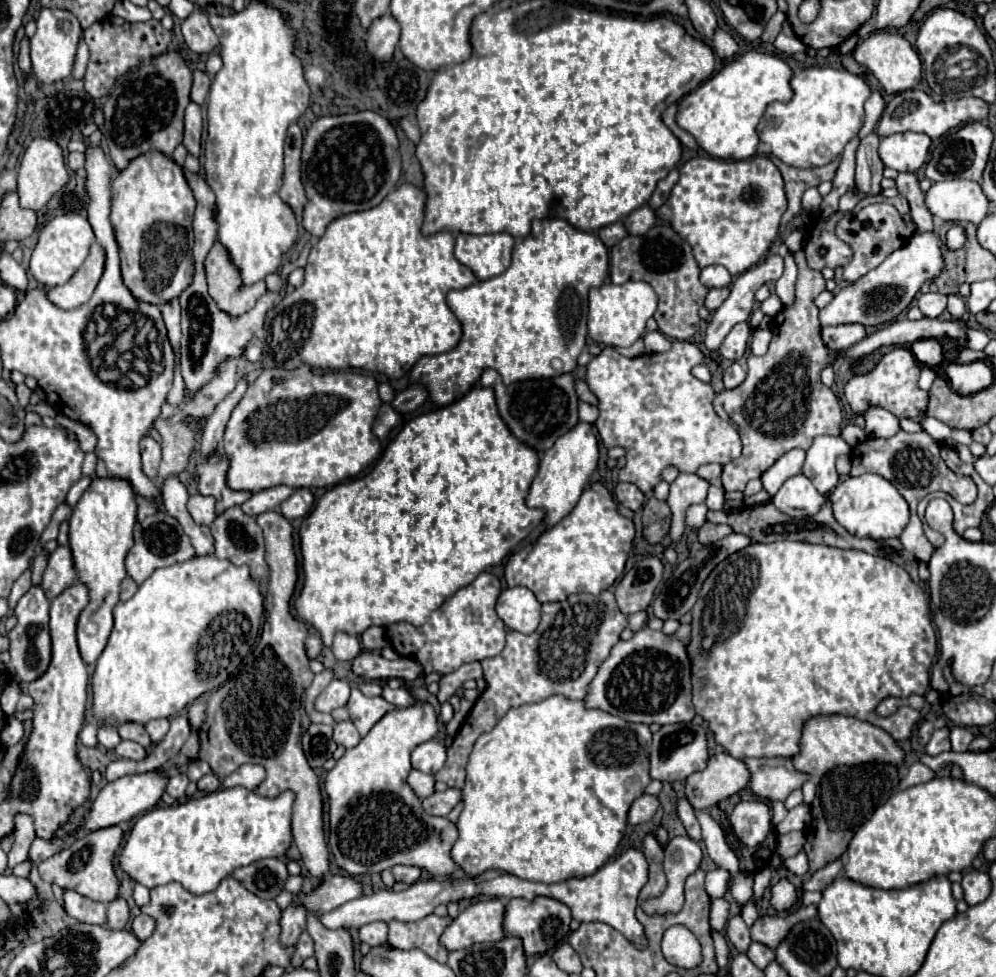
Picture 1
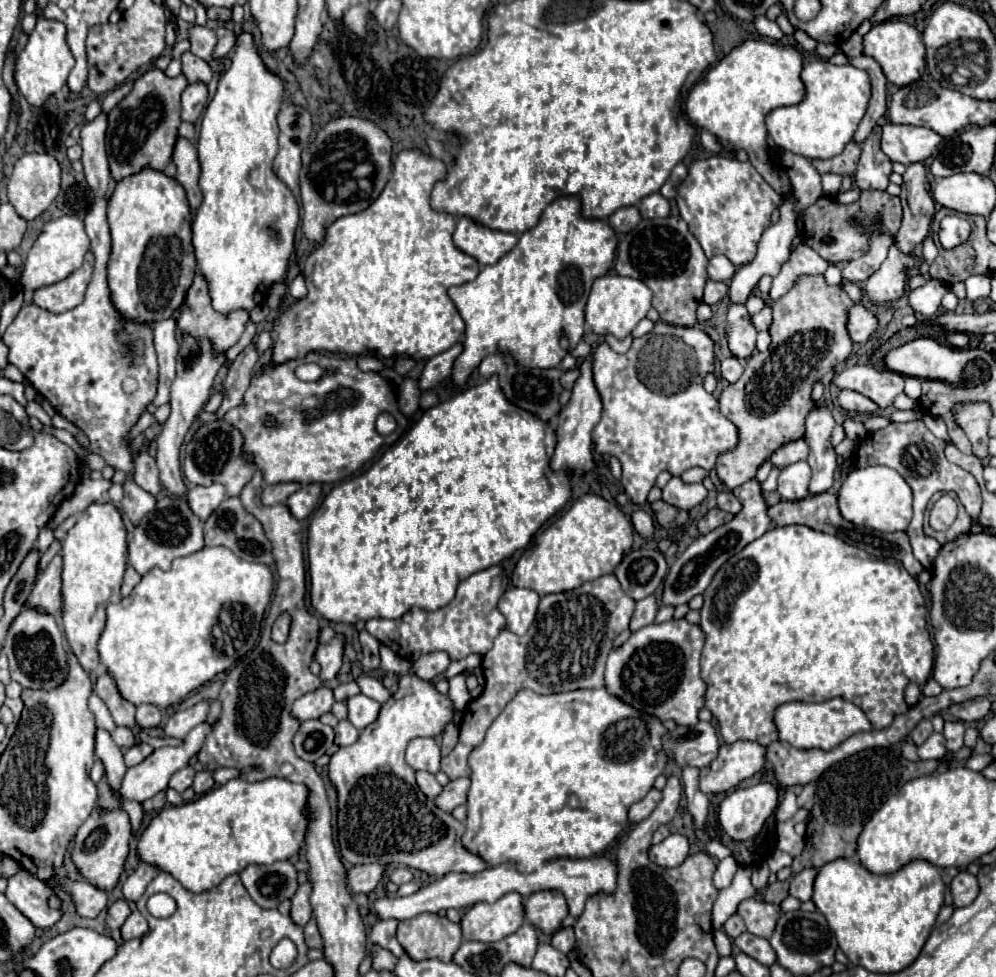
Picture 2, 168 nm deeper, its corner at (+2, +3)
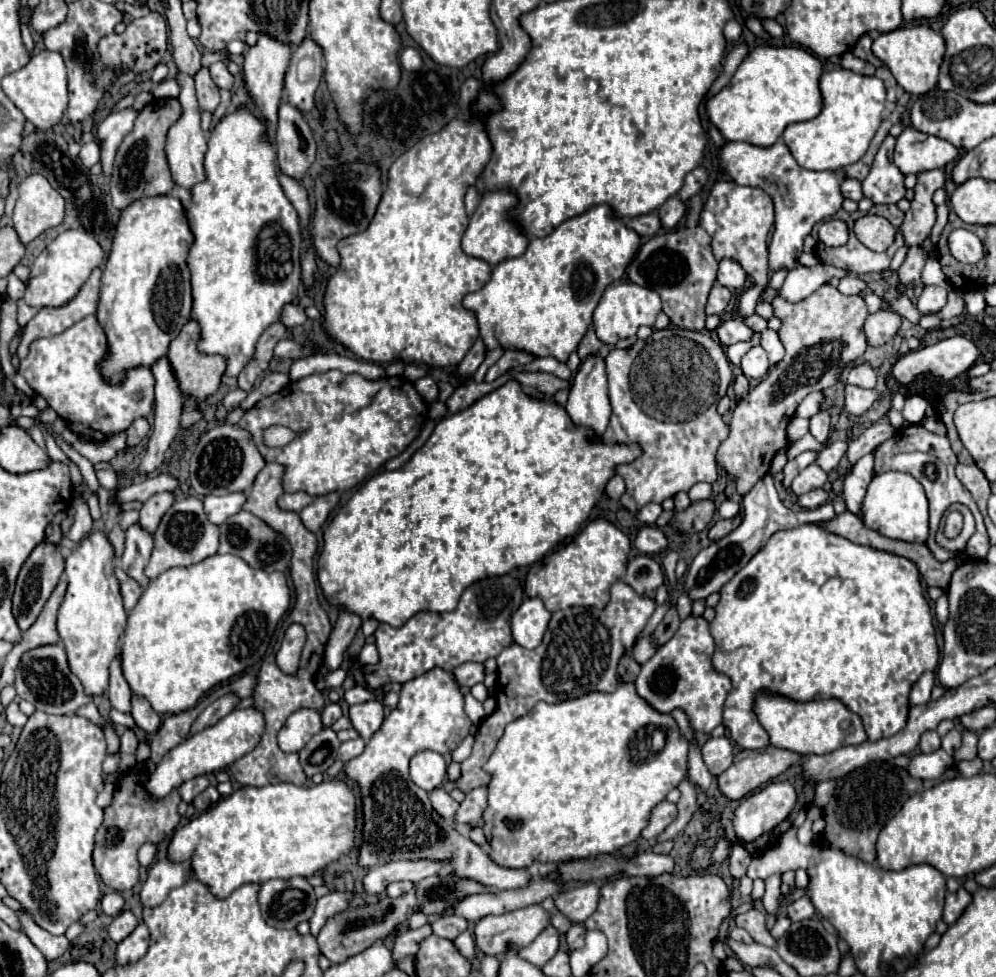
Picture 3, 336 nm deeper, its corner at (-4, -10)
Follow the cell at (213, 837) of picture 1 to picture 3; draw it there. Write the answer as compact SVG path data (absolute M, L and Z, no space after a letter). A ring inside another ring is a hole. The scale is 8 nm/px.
M322 781L320 785L310 785L310 787L296 787L292 783L276 783L276 785L266 785L266 787L242 787L238 791L234 791L230 797L224 797L218 801L218 805L214 805L212 809L192 817L186 825L180 825L170 843L168 843L168 859L172 863L184 863L184 861L190 861L190 869L192 869L192 877L198 879L200 883L204 883L210 893L218 899L226 899L234 889L238 889L240 885L246 885L246 883L262 883L262 881L268 881L268 879L290 879L290 877L310 877L314 873L318 873L320 869L324 869L328 863L332 861L338 861L340 855L348 853L348 849L352 847L354 843L354 827L356 827L356 817L354 817L354 795L352 795L352 789L346 787L342 781Z

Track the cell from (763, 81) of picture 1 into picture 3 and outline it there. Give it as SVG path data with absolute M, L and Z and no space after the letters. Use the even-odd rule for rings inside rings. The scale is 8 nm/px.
M758 45L740 63L732 81L706 101L706 117L726 141L770 147L780 139L786 125L814 119L820 113L820 73L820 61L802 47Z

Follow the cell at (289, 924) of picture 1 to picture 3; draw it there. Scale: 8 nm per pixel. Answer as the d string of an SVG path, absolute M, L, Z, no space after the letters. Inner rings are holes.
M332 891L332 893L320 897L316 907L314 907L314 915L308 921L310 923L310 933L318 935L318 931L322 929L322 925L330 917L334 917L336 913L340 913L348 907L348 901L350 901L350 895L348 893L338 893L338 891Z

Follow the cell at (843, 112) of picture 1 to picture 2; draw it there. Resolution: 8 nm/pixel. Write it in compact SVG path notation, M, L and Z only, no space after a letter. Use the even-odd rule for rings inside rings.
M828 60L808 62L802 70L806 96L796 106L776 108L766 116L768 136L782 150L804 158L834 158L854 138L854 132L870 100L870 76L850 64L836 66Z

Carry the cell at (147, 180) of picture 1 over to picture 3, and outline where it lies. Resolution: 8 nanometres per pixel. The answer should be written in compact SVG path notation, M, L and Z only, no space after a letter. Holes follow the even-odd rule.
M156 195L142 197L132 201L126 209L122 209L116 233L112 239L112 251L108 263L102 273L100 283L100 303L98 303L98 323L104 327L108 337L110 357L102 363L102 375L116 383L124 377L126 369L146 365L150 367L158 357L166 355L170 341L180 333L180 329L192 317L192 285L190 285L190 269L188 269L188 253L194 245L194 233L190 231L184 207L180 199L172 195Z

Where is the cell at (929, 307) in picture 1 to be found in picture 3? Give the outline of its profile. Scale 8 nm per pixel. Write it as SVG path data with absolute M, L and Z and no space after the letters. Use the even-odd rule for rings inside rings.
M924 287L922 295L916 301L916 307L922 315L936 315L948 301L948 289L944 287Z

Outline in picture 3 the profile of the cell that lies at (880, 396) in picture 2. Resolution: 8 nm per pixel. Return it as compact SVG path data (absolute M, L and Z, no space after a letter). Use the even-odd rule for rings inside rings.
M868 363L856 365L848 373L848 383L864 387L864 389L874 389L876 387L876 373L874 373L874 369Z

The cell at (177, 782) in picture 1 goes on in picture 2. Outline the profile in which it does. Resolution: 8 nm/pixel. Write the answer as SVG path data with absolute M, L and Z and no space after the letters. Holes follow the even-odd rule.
M186 766L186 768L182 768L182 770L178 770L172 778L170 778L170 788L174 788L176 792L184 792L186 788L190 788L192 786L192 780L194 780L194 768L192 766Z

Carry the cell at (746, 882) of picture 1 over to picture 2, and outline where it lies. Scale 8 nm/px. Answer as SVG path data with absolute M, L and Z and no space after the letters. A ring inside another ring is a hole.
M738 914L730 916L730 918L726 920L726 924L724 924L724 932L726 932L732 940L738 938L744 930L746 930L746 924L744 924L744 920L742 920Z

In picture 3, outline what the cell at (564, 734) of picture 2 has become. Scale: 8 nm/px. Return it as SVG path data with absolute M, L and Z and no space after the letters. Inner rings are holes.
M620 683L614 693L588 693L586 697L578 697L574 701L562 701L556 705L540 701L538 705L534 705L530 713L512 721L506 727L502 739L498 741L498 747L494 749L492 757L484 765L484 771L492 779L488 783L488 807L484 809L484 815L482 815L482 821L484 821L482 829L486 835L486 845L482 845L482 849L490 855L490 859L496 865L508 867L508 869L528 869L534 861L568 863L576 859L592 859L602 853L614 853L624 845L630 845L640 835L640 831L646 827L652 807L664 801L668 791L672 791L684 779L686 759L688 759L688 741L680 737L678 725L672 719L672 715L664 715L650 709L650 705L646 705L646 701L642 701L634 693L632 683Z

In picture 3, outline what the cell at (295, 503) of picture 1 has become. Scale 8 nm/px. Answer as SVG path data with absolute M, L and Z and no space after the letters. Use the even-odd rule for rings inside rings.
M328 493L328 495L322 495L322 497L314 497L314 501L300 511L300 519L302 519L304 527L308 531L316 533L322 527L322 523L328 519L330 511L336 507L338 499L340 499L338 493Z

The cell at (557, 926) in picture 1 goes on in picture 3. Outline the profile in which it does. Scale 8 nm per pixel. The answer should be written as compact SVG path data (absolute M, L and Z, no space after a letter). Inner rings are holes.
M586 883L580 887L570 887L568 891L560 893L554 903L562 915L566 915L572 923L584 923L588 919L596 905L598 905L598 889L600 885L596 883Z

